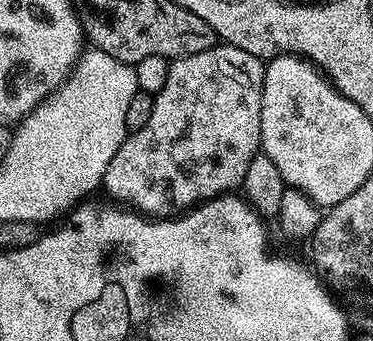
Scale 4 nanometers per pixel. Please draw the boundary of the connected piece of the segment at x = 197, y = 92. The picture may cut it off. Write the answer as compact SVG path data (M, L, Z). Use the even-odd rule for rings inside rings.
M219 42L200 54L177 57L168 70L168 79L164 82L164 90L153 93L154 105L152 106L152 115L148 118L148 126L129 133L126 141L120 146L120 150L116 150L116 158L112 158L112 162L108 162L108 170L104 174L102 183L104 192L114 199L111 201L147 218L166 218L171 215L170 200L178 207L178 210L189 210L207 200L214 200L218 196L233 193L241 185L244 170L248 170L248 162L252 162L252 158L259 155L262 146L260 112L263 71L263 61L259 60L257 56L248 54L248 50L240 50L225 42Z

